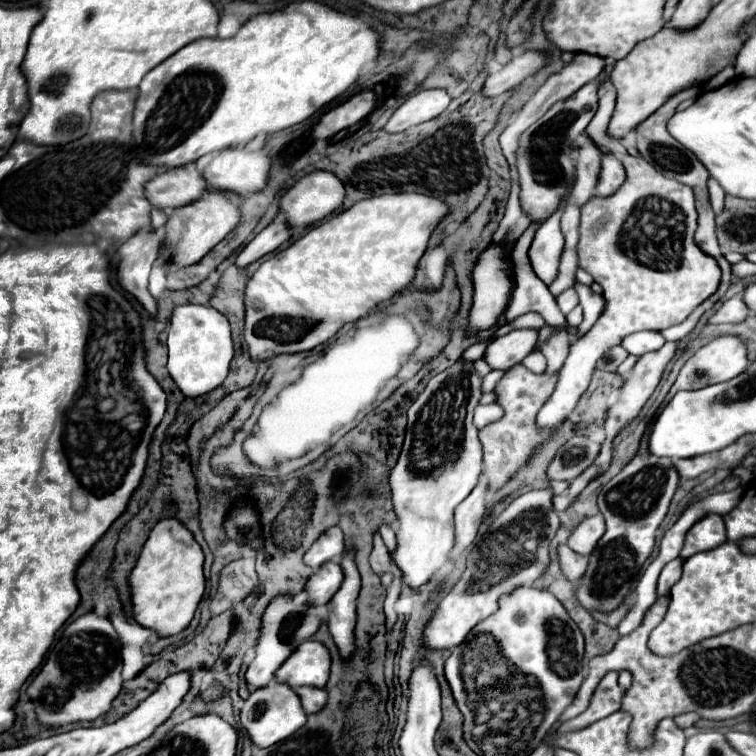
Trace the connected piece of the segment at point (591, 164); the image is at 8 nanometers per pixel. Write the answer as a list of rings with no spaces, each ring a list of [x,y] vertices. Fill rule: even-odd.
[[[587,137],[587,143],[577,147],[577,173],[575,173],[575,187],[573,197],[577,205],[583,205],[593,193],[595,183],[601,167],[601,149]]]

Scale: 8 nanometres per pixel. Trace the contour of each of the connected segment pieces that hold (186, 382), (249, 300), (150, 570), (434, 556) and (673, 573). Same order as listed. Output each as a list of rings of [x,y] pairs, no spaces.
[[[185,305],[177,307],[171,317],[169,329],[169,375],[183,391],[185,397],[199,397],[215,387],[219,387],[229,371],[233,359],[233,339],[229,321],[213,307],[205,305]]]
[[[397,193],[397,195],[381,195],[381,197],[371,197],[371,199],[363,199],[359,203],[355,203],[351,209],[337,213],[335,217],[323,221],[323,225],[313,227],[309,233],[305,233],[301,239],[297,239],[293,245],[289,245],[287,249],[275,253],[273,257],[269,257],[267,261],[263,261],[259,265],[259,269],[253,273],[253,277],[247,281],[247,289],[245,289],[245,329],[243,329],[243,337],[249,345],[249,355],[253,361],[265,361],[269,357],[281,355],[281,353],[301,353],[301,351],[311,351],[317,345],[329,341],[345,323],[353,323],[357,319],[361,319],[371,307],[375,307],[381,301],[387,301],[395,295],[395,291],[403,289],[405,285],[411,283],[413,275],[415,275],[415,267],[417,261],[421,259],[429,235],[435,229],[435,225],[445,217],[447,207],[445,203],[441,203],[439,199],[427,197],[427,195],[419,195],[419,193]]]
[[[177,517],[161,519],[151,529],[137,565],[129,575],[135,621],[143,627],[155,629],[161,637],[183,631],[193,619],[195,609],[205,593],[203,559],[205,555],[201,545]]]
[[[459,359],[449,369],[433,375],[425,391],[409,407],[407,435],[403,451],[397,465],[389,475],[389,485],[393,493],[395,513],[399,517],[397,533],[397,551],[395,561],[403,571],[405,585],[419,589],[425,587],[441,569],[447,565],[447,553],[453,547],[453,511],[455,507],[469,497],[469,491],[477,485],[477,479],[483,471],[481,461],[481,443],[477,439],[477,427],[473,425],[473,409],[481,399],[481,375],[473,371],[473,361]]]
[[[677,557],[673,559],[671,563],[667,563],[659,575],[659,581],[657,581],[657,597],[665,597],[669,595],[673,583],[677,579],[681,579],[681,565],[683,565],[683,559]]]

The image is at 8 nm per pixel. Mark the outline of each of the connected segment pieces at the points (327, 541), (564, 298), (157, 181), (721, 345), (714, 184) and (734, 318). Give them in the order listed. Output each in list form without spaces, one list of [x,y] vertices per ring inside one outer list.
[[[339,525],[329,527],[327,531],[323,531],[317,541],[309,547],[309,551],[305,553],[305,565],[317,569],[323,563],[337,559],[341,553],[345,551],[345,539],[343,539],[343,531]]]
[[[573,287],[567,289],[567,291],[563,291],[563,293],[557,297],[557,305],[559,305],[559,309],[561,309],[565,315],[567,315],[577,303],[579,303],[579,301],[577,301],[577,293],[575,293]]]
[[[195,163],[181,169],[163,171],[155,175],[149,183],[145,183],[145,199],[151,203],[151,207],[161,211],[193,203],[193,199],[201,199],[203,193],[205,181]]]
[[[723,335],[723,337],[715,339],[715,341],[711,341],[709,345],[701,347],[701,349],[683,365],[683,369],[679,371],[679,377],[677,377],[677,381],[673,383],[673,387],[671,387],[671,391],[669,391],[669,395],[667,395],[665,401],[669,401],[677,391],[683,391],[683,389],[691,391],[691,389],[701,389],[701,387],[713,385],[713,383],[729,381],[729,379],[741,375],[741,371],[745,371],[747,365],[749,365],[749,363],[747,363],[747,353],[745,353],[743,343],[741,343],[737,337],[733,337],[733,335]]]
[[[710,177],[708,180],[708,188],[712,207],[714,209],[715,214],[717,215],[722,211],[724,207],[724,195],[726,195],[726,193],[724,192],[723,188],[719,185],[719,183],[712,177]]]
[[[733,297],[721,303],[715,315],[709,317],[709,323],[741,323],[741,319],[745,319],[747,315],[749,309],[745,307],[745,301],[741,297]]]

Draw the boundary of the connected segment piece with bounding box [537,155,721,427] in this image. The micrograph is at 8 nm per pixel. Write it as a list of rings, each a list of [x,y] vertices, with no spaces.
[[[627,155],[623,157],[623,167],[627,171],[625,183],[613,195],[593,195],[593,199],[581,207],[577,259],[579,267],[603,287],[605,311],[589,333],[571,345],[569,357],[561,367],[557,389],[537,415],[539,427],[555,427],[569,417],[589,385],[597,359],[605,351],[619,345],[621,339],[631,333],[645,329],[663,331],[685,321],[721,283],[721,267],[693,241],[697,229],[693,189],[683,185],[681,205],[681,197],[671,193],[675,187],[665,183],[673,179],[657,173],[643,157]]]

